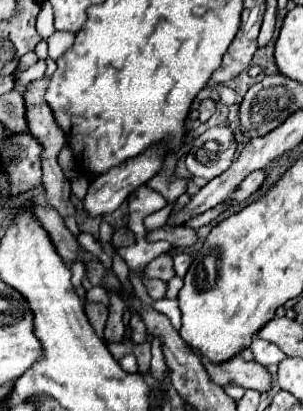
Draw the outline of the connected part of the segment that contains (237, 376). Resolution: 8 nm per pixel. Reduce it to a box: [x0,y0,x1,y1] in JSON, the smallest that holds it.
[201,355,273,393]

